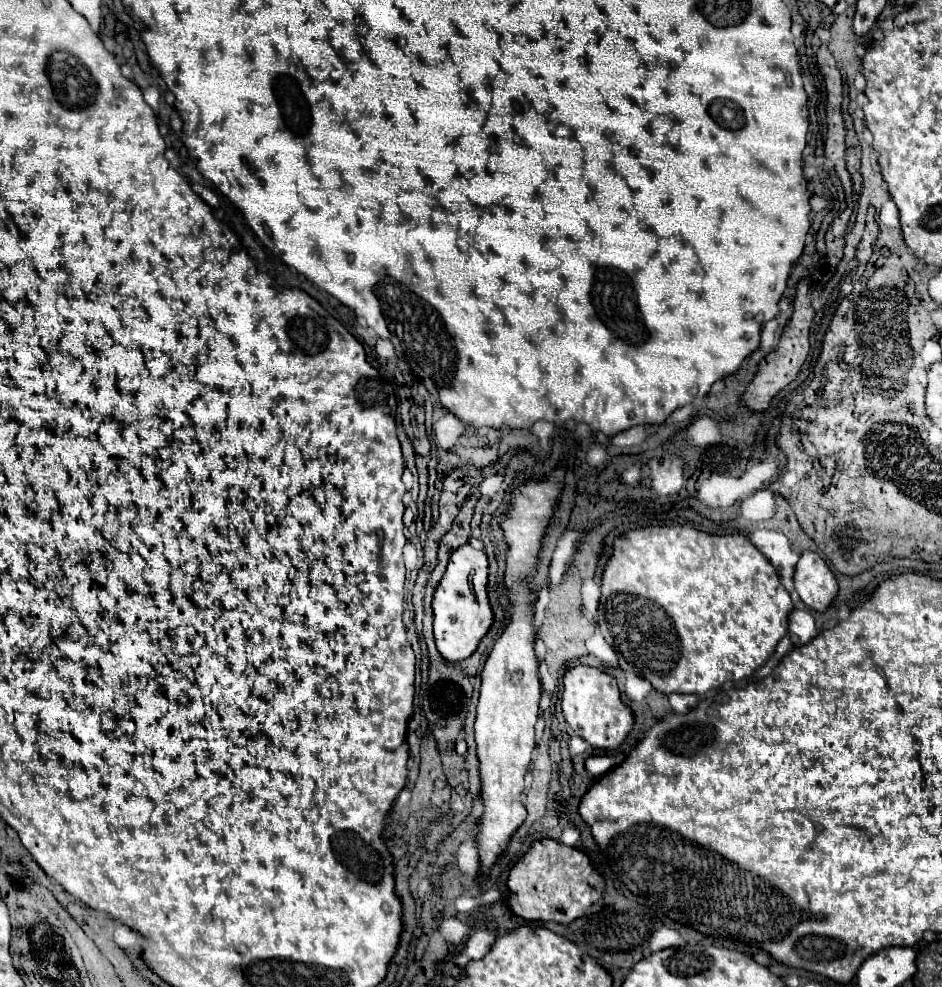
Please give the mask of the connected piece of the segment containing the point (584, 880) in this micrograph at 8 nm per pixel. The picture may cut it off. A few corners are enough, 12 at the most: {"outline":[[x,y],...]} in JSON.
{"outline":[[541,839],[507,879],[527,921],[571,923],[603,907],[585,853]]}

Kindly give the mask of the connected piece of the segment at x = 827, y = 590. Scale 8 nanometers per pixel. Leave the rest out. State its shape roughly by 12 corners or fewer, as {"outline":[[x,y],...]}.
{"outline":[[815,551],[799,557],[793,581],[801,601],[825,611],[835,575]]}

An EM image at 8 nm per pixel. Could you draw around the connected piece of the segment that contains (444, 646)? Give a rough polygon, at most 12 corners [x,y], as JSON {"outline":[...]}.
{"outline":[[461,545],[433,595],[441,657],[469,659],[493,623],[487,555]]}

